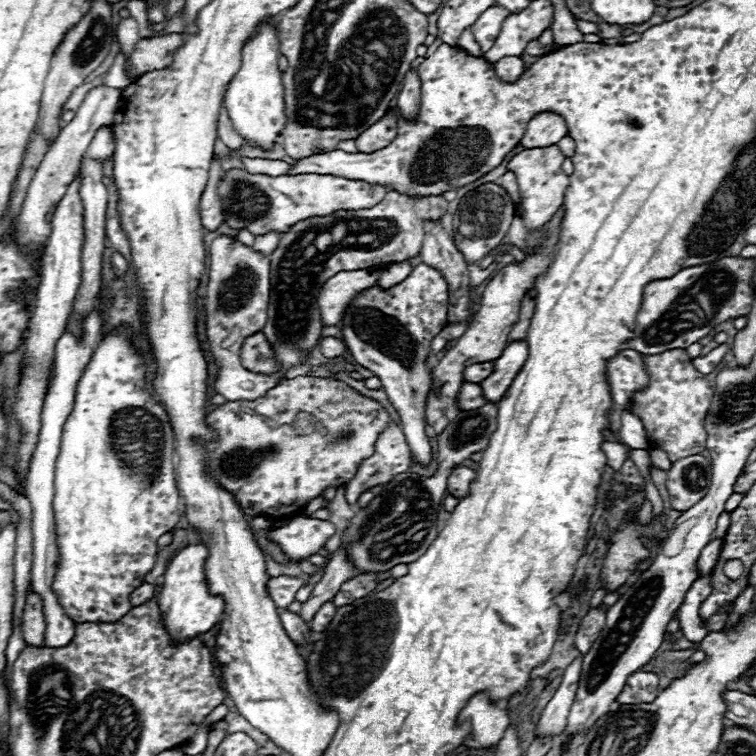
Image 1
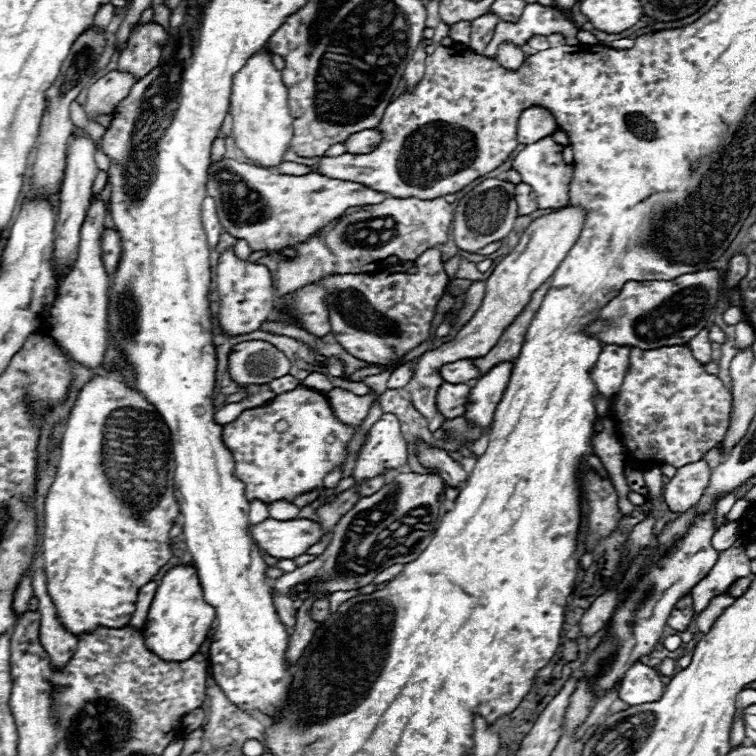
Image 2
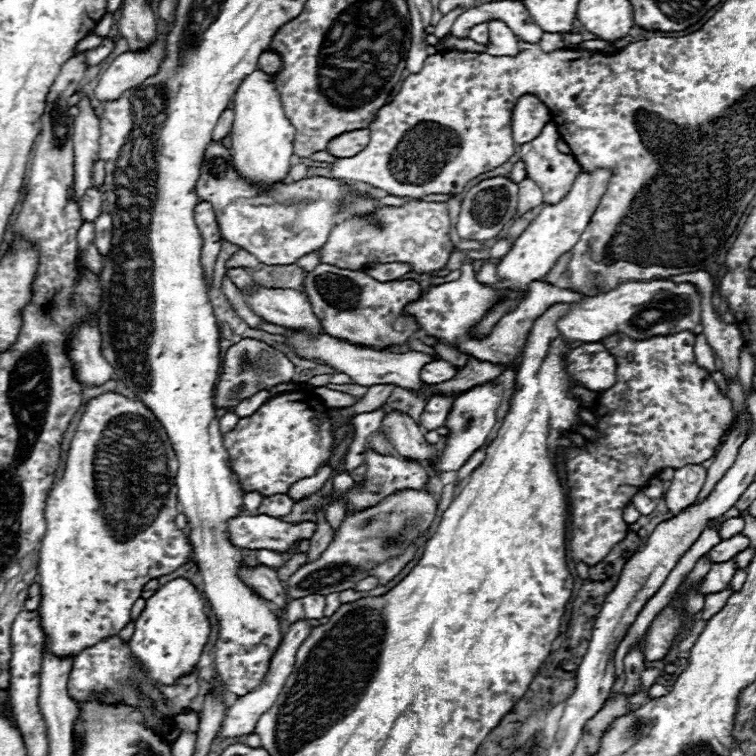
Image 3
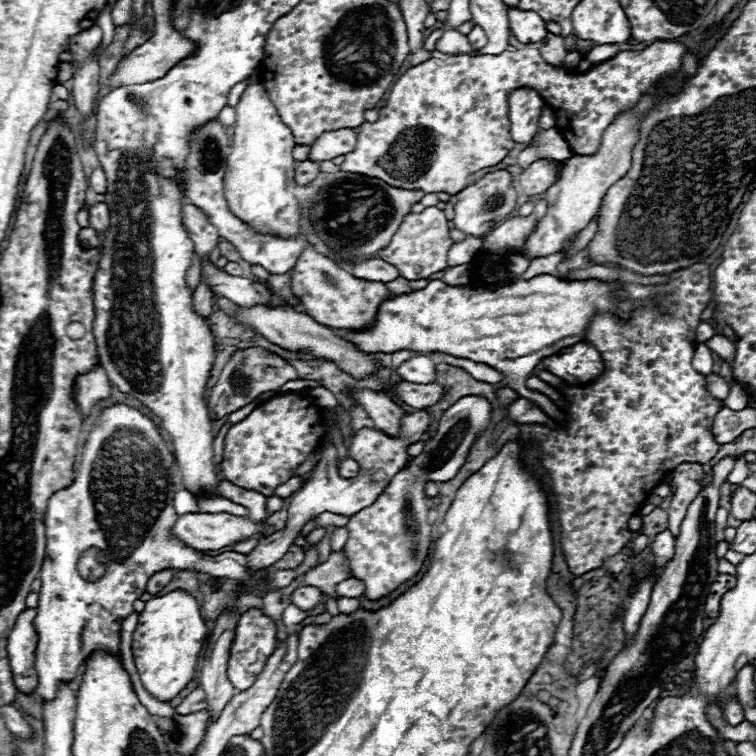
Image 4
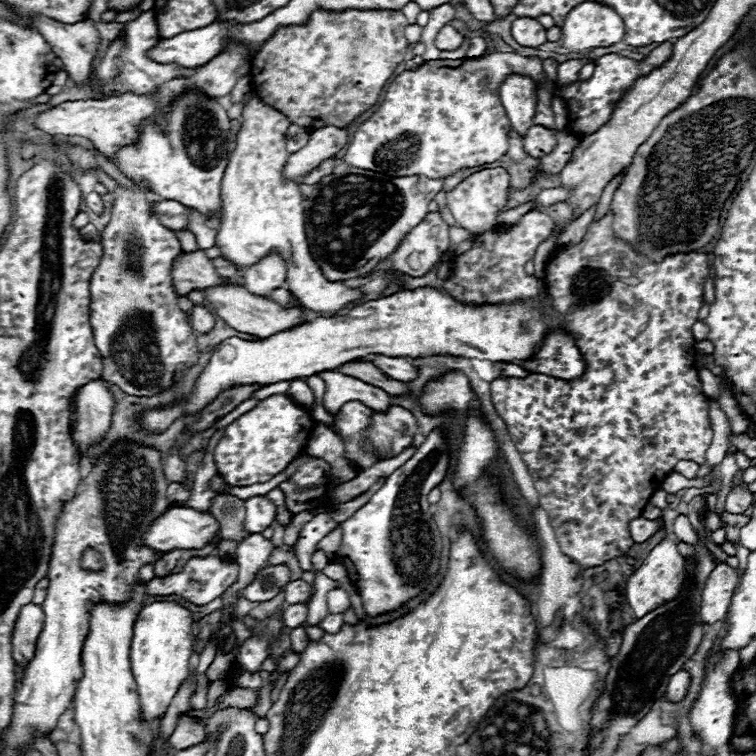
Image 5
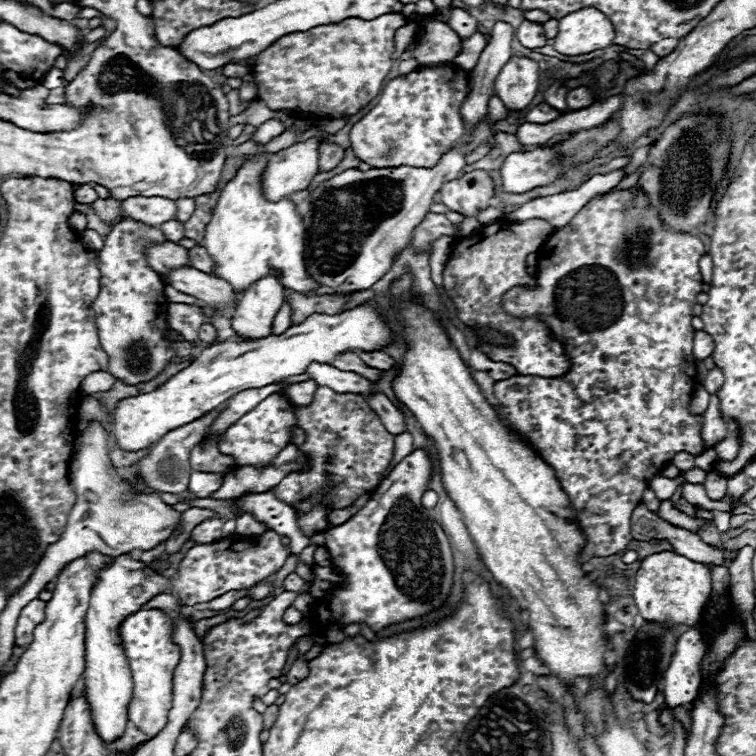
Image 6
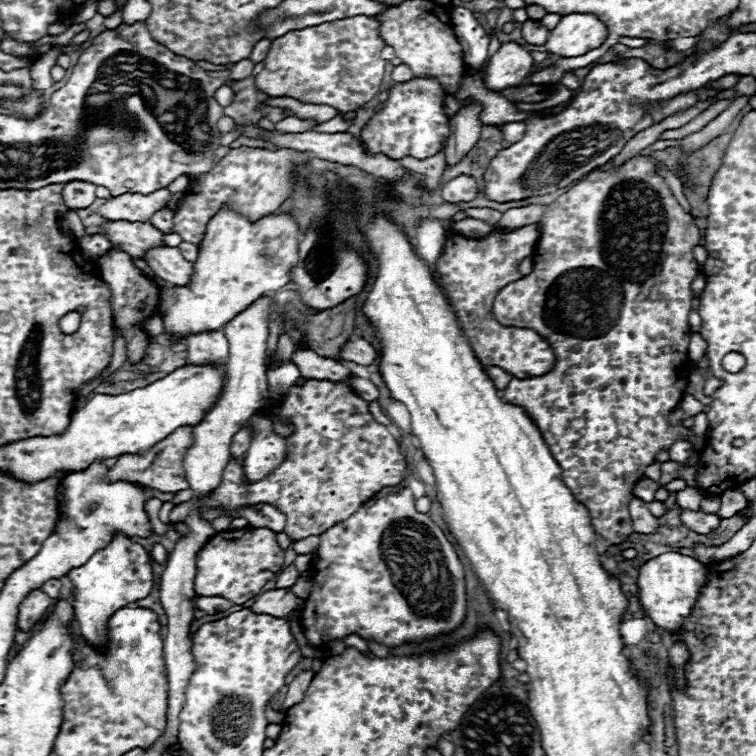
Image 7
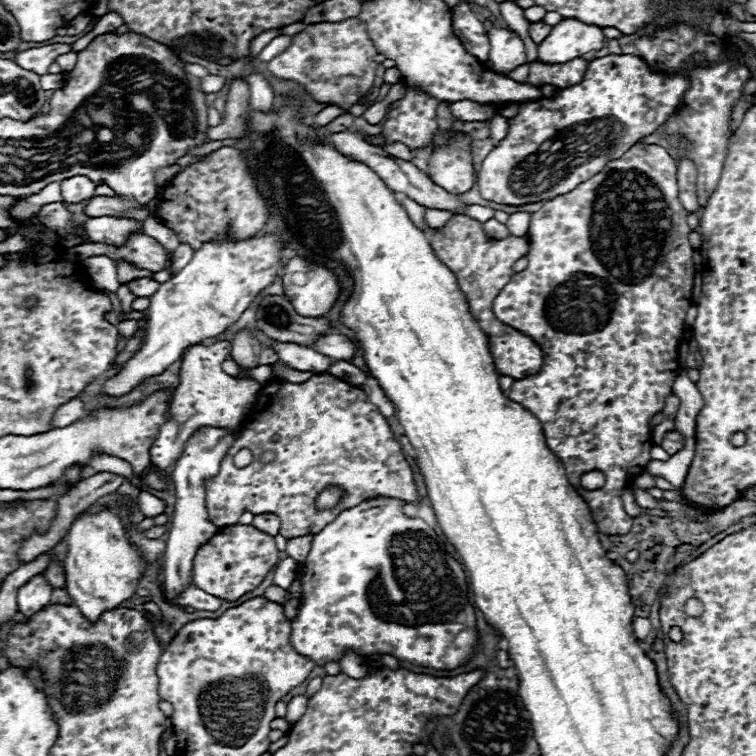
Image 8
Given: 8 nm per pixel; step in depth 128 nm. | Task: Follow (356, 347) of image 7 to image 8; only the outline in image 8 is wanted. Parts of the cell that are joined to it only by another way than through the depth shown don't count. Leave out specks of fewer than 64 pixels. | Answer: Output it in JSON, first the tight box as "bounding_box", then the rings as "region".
{"bounding_box":[314,334,356,360],"region":[[[328,334],[316,340],[314,350],[324,356],[330,356],[332,360],[350,360],[356,354],[356,344],[342,334]]]}

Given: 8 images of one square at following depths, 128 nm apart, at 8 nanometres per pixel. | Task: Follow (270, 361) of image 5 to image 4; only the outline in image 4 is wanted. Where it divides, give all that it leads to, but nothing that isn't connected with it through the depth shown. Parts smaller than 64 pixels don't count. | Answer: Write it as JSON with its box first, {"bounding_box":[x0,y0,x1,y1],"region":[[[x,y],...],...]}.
{"bounding_box":[336,274,636,422],"region":[[[540,274],[532,280],[518,280],[496,292],[474,290],[470,286],[448,286],[442,280],[432,280],[422,290],[384,300],[378,306],[376,320],[370,328],[336,330],[336,334],[366,354],[392,354],[398,350],[412,350],[418,354],[440,352],[488,364],[506,376],[498,386],[514,388],[522,398],[532,400],[554,421],[565,422],[566,414],[546,395],[526,388],[524,380],[542,358],[582,342],[596,310],[616,312],[626,318],[636,308],[634,300],[610,302],[610,290],[606,284],[562,282],[550,274]]]}

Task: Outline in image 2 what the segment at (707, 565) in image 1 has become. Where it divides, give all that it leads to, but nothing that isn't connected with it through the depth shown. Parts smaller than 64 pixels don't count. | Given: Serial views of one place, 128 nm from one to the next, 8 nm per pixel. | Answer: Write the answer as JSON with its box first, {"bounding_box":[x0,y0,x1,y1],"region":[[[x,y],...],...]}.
{"bounding_box":[712,520,740,552],"region":[[[734,520],[734,522],[728,522],[724,526],[720,526],[716,530],[716,534],[712,536],[712,546],[722,552],[722,550],[728,550],[736,540],[738,540],[738,526],[740,526],[740,520]]]}

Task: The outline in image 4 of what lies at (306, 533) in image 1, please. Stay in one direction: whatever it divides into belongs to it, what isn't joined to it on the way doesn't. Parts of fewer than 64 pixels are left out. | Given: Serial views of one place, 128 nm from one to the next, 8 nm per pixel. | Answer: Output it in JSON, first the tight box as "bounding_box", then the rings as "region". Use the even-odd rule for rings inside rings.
{"bounding_box":[172,512,349,552],"region":[[[228,512],[218,514],[184,514],[176,518],[172,534],[186,546],[204,552],[218,550],[222,546],[240,542],[250,536],[270,536],[274,530],[268,524],[254,524],[248,518],[232,516]],[[322,512],[320,520],[316,526],[345,526],[349,521],[349,517],[334,512]]]}

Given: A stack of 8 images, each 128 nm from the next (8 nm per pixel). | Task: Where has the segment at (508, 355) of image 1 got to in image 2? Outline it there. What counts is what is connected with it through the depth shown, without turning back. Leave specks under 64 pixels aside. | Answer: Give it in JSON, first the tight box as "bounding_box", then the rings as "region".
{"bounding_box":[464,362,514,430],"region":[[[502,362],[502,364],[494,366],[488,374],[478,378],[478,382],[470,388],[466,412],[464,412],[464,418],[470,424],[476,424],[484,430],[492,424],[496,406],[502,400],[502,394],[508,386],[512,366],[514,366],[512,362]]]}

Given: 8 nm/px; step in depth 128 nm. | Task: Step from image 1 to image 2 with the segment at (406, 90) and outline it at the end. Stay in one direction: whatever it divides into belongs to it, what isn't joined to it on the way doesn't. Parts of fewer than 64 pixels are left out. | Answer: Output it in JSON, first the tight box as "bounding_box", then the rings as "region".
{"bounding_box":[404,38,426,90],"region":[[[422,38],[414,56],[412,56],[412,60],[408,62],[408,66],[404,70],[404,80],[406,80],[408,90],[412,90],[420,82],[420,78],[424,76],[424,60],[426,60],[426,50],[424,48],[426,46],[424,46],[424,38]]]}

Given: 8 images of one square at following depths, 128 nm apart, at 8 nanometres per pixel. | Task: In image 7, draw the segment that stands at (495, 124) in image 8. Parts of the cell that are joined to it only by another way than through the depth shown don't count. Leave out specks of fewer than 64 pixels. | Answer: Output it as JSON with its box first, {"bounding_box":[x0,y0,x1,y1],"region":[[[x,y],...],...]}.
{"bounding_box":[500,122,524,142],"region":[[[508,122],[508,124],[504,124],[500,130],[502,130],[502,136],[504,136],[504,140],[508,140],[508,142],[516,142],[516,140],[520,140],[522,136],[524,136],[524,124],[522,122]]]}

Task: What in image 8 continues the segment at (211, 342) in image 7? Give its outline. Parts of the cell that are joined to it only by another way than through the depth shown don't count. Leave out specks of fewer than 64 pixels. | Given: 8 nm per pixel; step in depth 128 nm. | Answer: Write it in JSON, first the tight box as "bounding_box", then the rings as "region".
{"bounding_box":[150,342,262,470],"region":[[[216,342],[210,346],[196,344],[186,350],[180,370],[180,386],[176,388],[174,400],[170,404],[170,420],[160,428],[160,434],[150,448],[150,460],[154,466],[162,470],[174,468],[184,452],[186,440],[198,426],[218,426],[236,430],[250,416],[262,386],[254,378],[236,380],[234,376],[224,374],[222,362],[228,358],[228,352],[228,342]]]}

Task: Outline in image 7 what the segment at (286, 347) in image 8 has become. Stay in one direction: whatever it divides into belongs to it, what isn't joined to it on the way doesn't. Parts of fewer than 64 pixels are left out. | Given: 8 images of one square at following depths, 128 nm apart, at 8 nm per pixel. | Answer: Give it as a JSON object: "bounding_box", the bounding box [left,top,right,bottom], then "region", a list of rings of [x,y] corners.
{"bounding_box":[292,350,352,382],"region":[[[296,350],[292,354],[294,364],[298,366],[302,378],[314,378],[314,380],[332,380],[332,382],[346,382],[346,378],[352,374],[344,368],[340,360],[328,360],[324,356],[316,356],[312,350]]]}

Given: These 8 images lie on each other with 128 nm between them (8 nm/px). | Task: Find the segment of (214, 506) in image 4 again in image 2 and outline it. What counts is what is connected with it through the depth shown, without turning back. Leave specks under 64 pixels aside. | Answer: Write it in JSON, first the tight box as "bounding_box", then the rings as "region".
{"bounding_box":[268,500,300,520],"region":[[[276,500],[276,502],[268,504],[268,512],[276,520],[294,520],[300,510],[288,500]]]}

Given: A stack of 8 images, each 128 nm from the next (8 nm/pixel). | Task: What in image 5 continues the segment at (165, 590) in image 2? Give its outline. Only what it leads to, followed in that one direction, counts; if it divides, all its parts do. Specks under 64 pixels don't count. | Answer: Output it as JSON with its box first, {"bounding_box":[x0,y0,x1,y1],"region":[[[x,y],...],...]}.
{"bounding_box":[130,602,194,720],"region":[[[154,602],[146,604],[136,622],[130,644],[132,674],[138,684],[138,700],[144,720],[162,718],[168,710],[172,698],[176,696],[180,684],[188,676],[188,660],[192,656],[194,638],[190,634],[192,618],[186,608],[176,602]]]}

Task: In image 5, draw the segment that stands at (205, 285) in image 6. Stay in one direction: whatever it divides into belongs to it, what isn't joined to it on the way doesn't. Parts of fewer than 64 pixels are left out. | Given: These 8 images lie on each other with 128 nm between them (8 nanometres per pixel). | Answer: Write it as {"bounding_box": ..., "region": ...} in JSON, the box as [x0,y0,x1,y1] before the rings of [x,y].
{"bounding_box":[198,284,308,338],"region":[[[224,284],[224,286],[212,286],[212,288],[198,288],[200,292],[206,294],[206,304],[210,304],[214,308],[214,312],[218,312],[218,316],[232,328],[240,330],[240,332],[248,332],[252,336],[258,338],[268,338],[276,332],[288,330],[300,322],[306,322],[308,318],[296,310],[296,308],[280,308],[276,302],[260,298],[260,296],[252,296],[246,288],[236,286],[236,284]]]}

